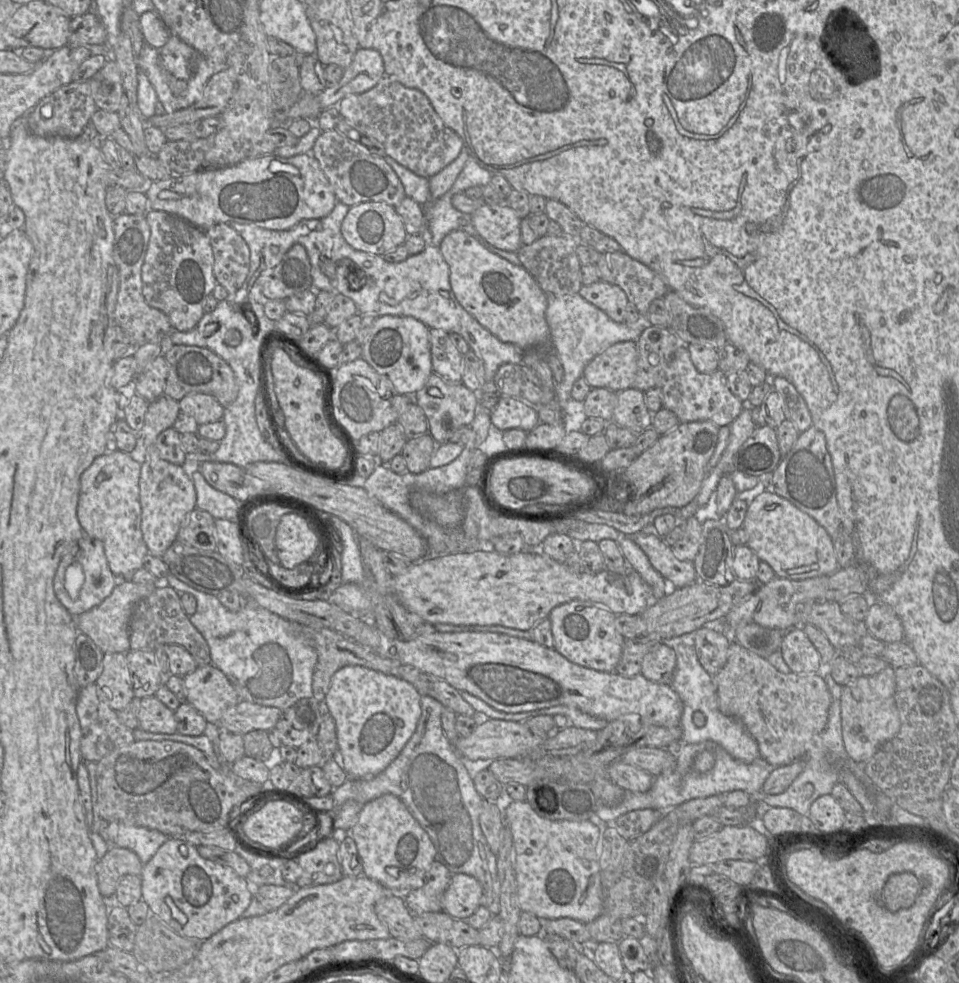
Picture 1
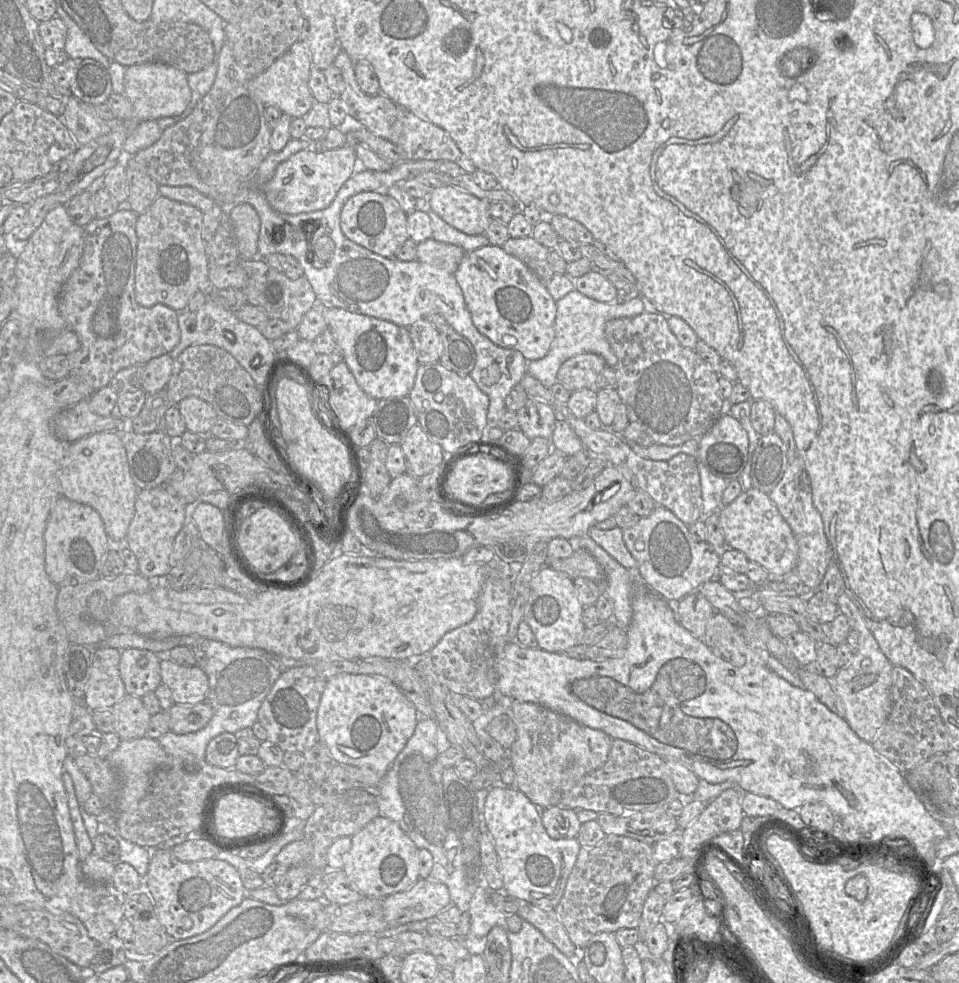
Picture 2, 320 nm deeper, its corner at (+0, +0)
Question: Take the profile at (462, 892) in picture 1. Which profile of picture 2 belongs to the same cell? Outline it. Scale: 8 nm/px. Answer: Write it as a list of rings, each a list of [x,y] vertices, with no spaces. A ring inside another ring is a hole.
[[[419,879],[410,888],[383,899],[383,914],[389,927],[432,920],[452,904],[446,885]]]

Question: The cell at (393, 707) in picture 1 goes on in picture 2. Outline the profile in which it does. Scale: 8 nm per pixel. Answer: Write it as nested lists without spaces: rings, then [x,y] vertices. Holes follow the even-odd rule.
[[[340,673],[328,678],[325,683],[324,690],[321,694],[319,706],[317,709],[316,726],[318,731],[318,741],[320,741],[327,749],[330,756],[336,763],[341,765],[353,765],[357,767],[369,768],[377,775],[383,778],[393,763],[398,753],[403,749],[408,739],[412,736],[416,727],[416,708],[413,703],[406,698],[403,692],[391,680],[386,677],[368,674],[348,674]]]

